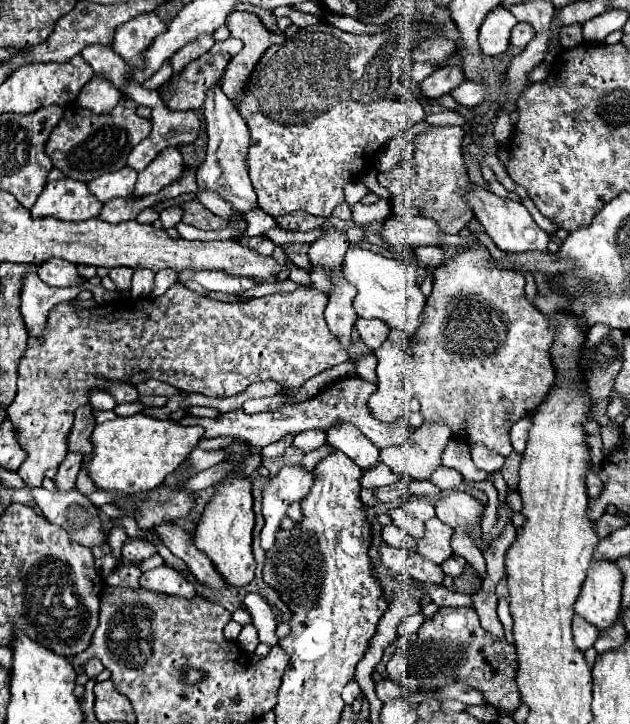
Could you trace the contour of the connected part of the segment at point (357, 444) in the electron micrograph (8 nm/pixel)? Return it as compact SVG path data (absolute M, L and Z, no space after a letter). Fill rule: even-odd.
M335 423L335 427L327 431L327 443L351 457L361 469L373 467L379 461L379 449L375 449L353 423Z

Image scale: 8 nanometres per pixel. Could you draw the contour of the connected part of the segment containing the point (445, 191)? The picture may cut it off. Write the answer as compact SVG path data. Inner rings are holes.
M433 127L427 133L415 137L413 159L399 163L397 191L391 189L391 211L397 217L429 217L443 233L457 235L473 219L473 211L467 207L463 193L471 187L461 155L465 131L461 127Z

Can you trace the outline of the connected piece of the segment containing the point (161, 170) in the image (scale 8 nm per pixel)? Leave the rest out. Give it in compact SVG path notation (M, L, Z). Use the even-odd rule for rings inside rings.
M167 147L167 151L161 151L157 155L157 159L139 173L139 179L137 179L137 185L135 185L135 191L131 197L139 199L145 195L159 193L163 187L177 181L181 177L183 169L185 169L185 165L183 165L181 151Z

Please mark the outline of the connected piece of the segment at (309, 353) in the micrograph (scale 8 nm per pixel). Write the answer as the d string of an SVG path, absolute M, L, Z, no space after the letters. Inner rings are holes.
M175 283L161 297L121 299L93 309L77 309L73 303L55 305L47 317L43 335L29 335L27 339L27 349L17 367L17 395L7 409L17 433L17 443L27 453L27 459L17 471L27 483L27 491L41 487L45 471L59 467L59 463L65 459L73 411L89 405L91 391L105 391L105 381L121 381L135 387L141 381L157 379L185 393L231 397L245 391L251 383L267 379L281 383L285 389L295 389L321 371L347 361L347 351L329 331L323 317L327 299L329 297L325 293L313 287L299 287L289 293L273 293L261 299L221 303Z

